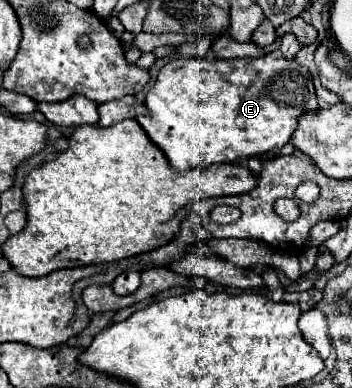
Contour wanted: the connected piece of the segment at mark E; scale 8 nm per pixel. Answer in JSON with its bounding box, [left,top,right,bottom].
[136,51,318,171]

